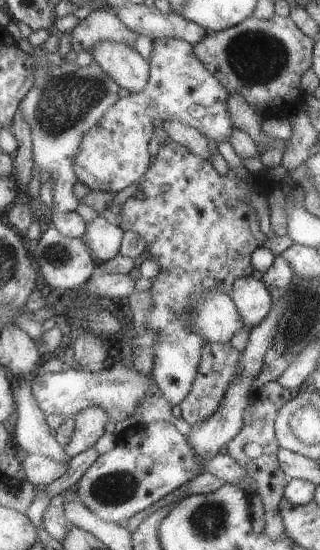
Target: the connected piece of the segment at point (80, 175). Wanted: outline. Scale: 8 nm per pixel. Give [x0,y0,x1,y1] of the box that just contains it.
[72,38,234,194]

